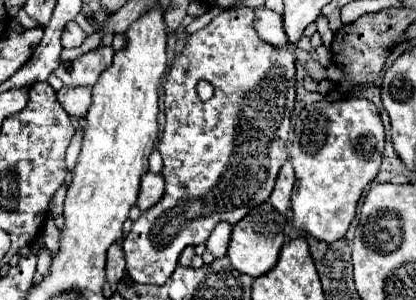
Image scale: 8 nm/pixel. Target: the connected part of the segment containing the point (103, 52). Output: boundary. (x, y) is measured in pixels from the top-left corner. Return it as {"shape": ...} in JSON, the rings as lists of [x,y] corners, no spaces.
{"shape":[[[97,47],[89,53],[79,55],[73,61],[61,61],[55,69],[55,75],[65,85],[89,85],[93,87],[99,75],[111,65],[115,51],[111,47]]]}

